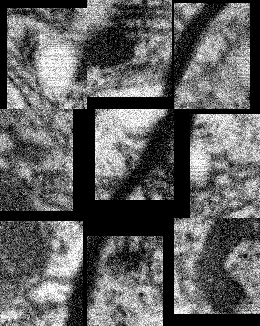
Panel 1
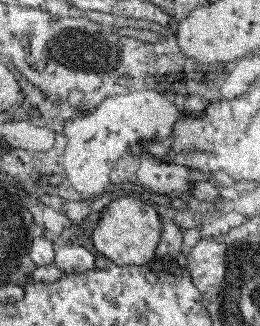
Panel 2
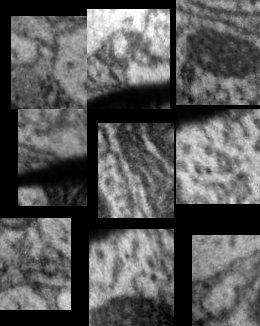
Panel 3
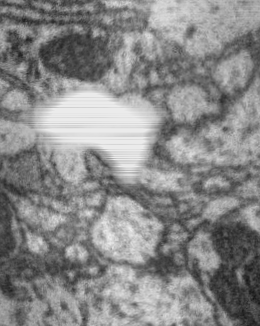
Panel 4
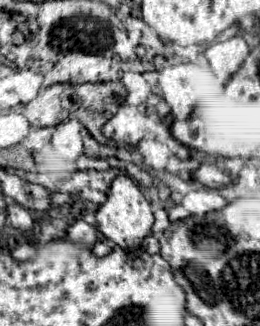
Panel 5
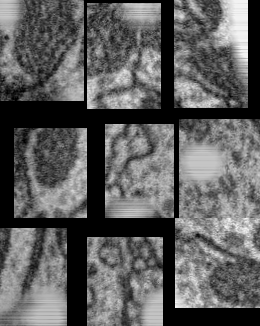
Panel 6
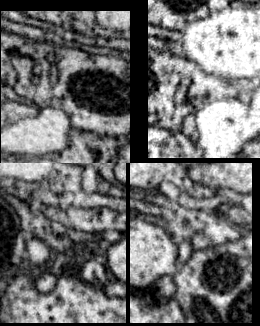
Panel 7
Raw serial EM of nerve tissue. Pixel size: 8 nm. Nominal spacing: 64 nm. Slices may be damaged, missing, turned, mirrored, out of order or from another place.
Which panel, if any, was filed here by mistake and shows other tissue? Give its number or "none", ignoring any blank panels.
6

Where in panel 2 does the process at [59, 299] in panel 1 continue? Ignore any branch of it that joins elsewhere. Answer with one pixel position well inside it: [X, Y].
[47, 274]

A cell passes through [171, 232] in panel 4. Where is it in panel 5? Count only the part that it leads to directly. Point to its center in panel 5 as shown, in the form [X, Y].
[161, 221]

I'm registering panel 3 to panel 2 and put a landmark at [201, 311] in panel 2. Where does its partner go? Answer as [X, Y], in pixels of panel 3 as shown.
[110, 148]

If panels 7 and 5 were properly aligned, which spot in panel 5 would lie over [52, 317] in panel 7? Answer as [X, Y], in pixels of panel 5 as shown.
[41, 283]

